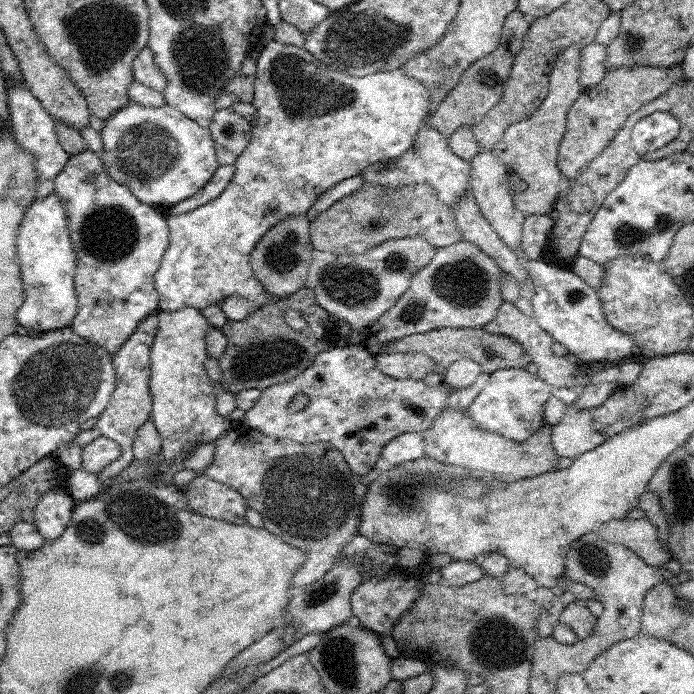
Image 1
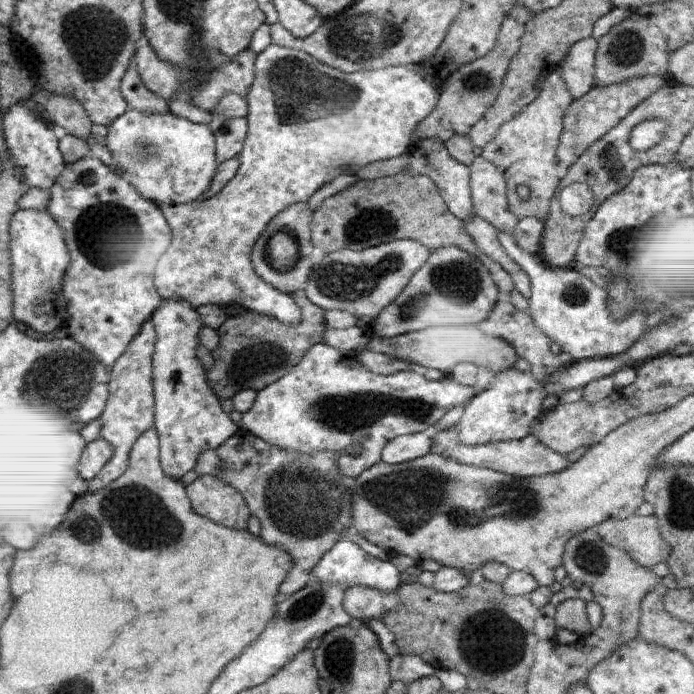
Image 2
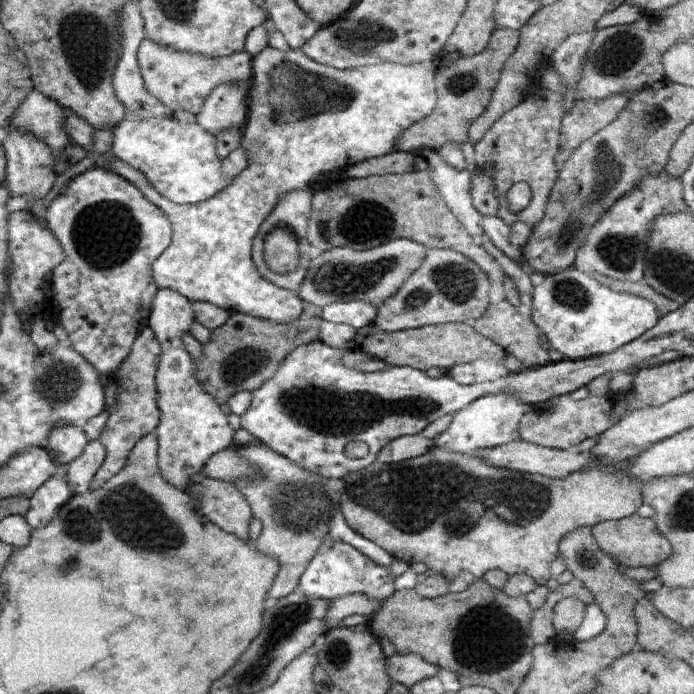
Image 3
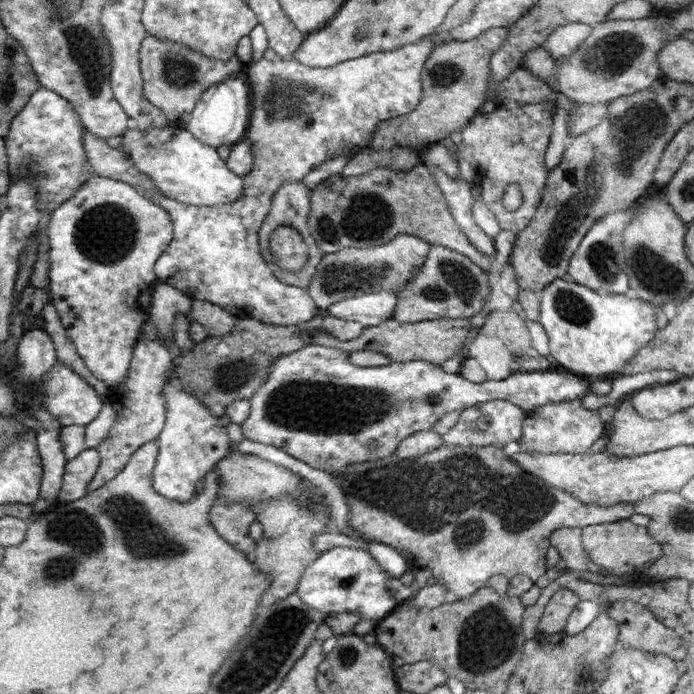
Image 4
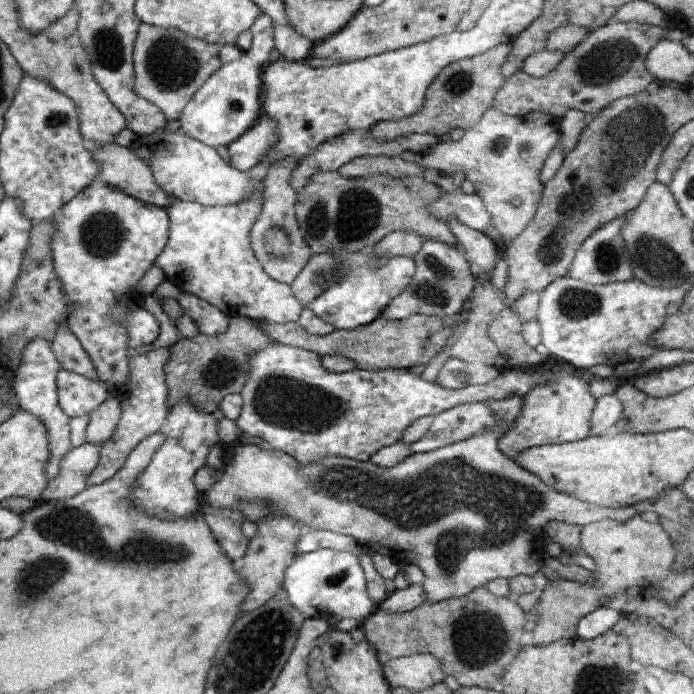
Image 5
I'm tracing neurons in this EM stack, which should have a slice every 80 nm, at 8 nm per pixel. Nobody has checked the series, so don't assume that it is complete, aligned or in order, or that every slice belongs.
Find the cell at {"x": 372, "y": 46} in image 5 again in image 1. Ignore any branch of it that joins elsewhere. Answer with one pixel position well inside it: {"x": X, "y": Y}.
{"x": 386, "y": 29}

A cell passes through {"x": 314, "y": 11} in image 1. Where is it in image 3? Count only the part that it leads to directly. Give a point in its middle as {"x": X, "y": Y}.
{"x": 298, "y": 27}

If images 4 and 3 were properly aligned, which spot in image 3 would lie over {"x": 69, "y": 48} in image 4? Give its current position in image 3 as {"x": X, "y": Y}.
{"x": 59, "y": 43}

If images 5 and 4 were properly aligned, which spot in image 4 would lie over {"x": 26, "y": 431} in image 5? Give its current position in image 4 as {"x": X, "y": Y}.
{"x": 23, "y": 438}

